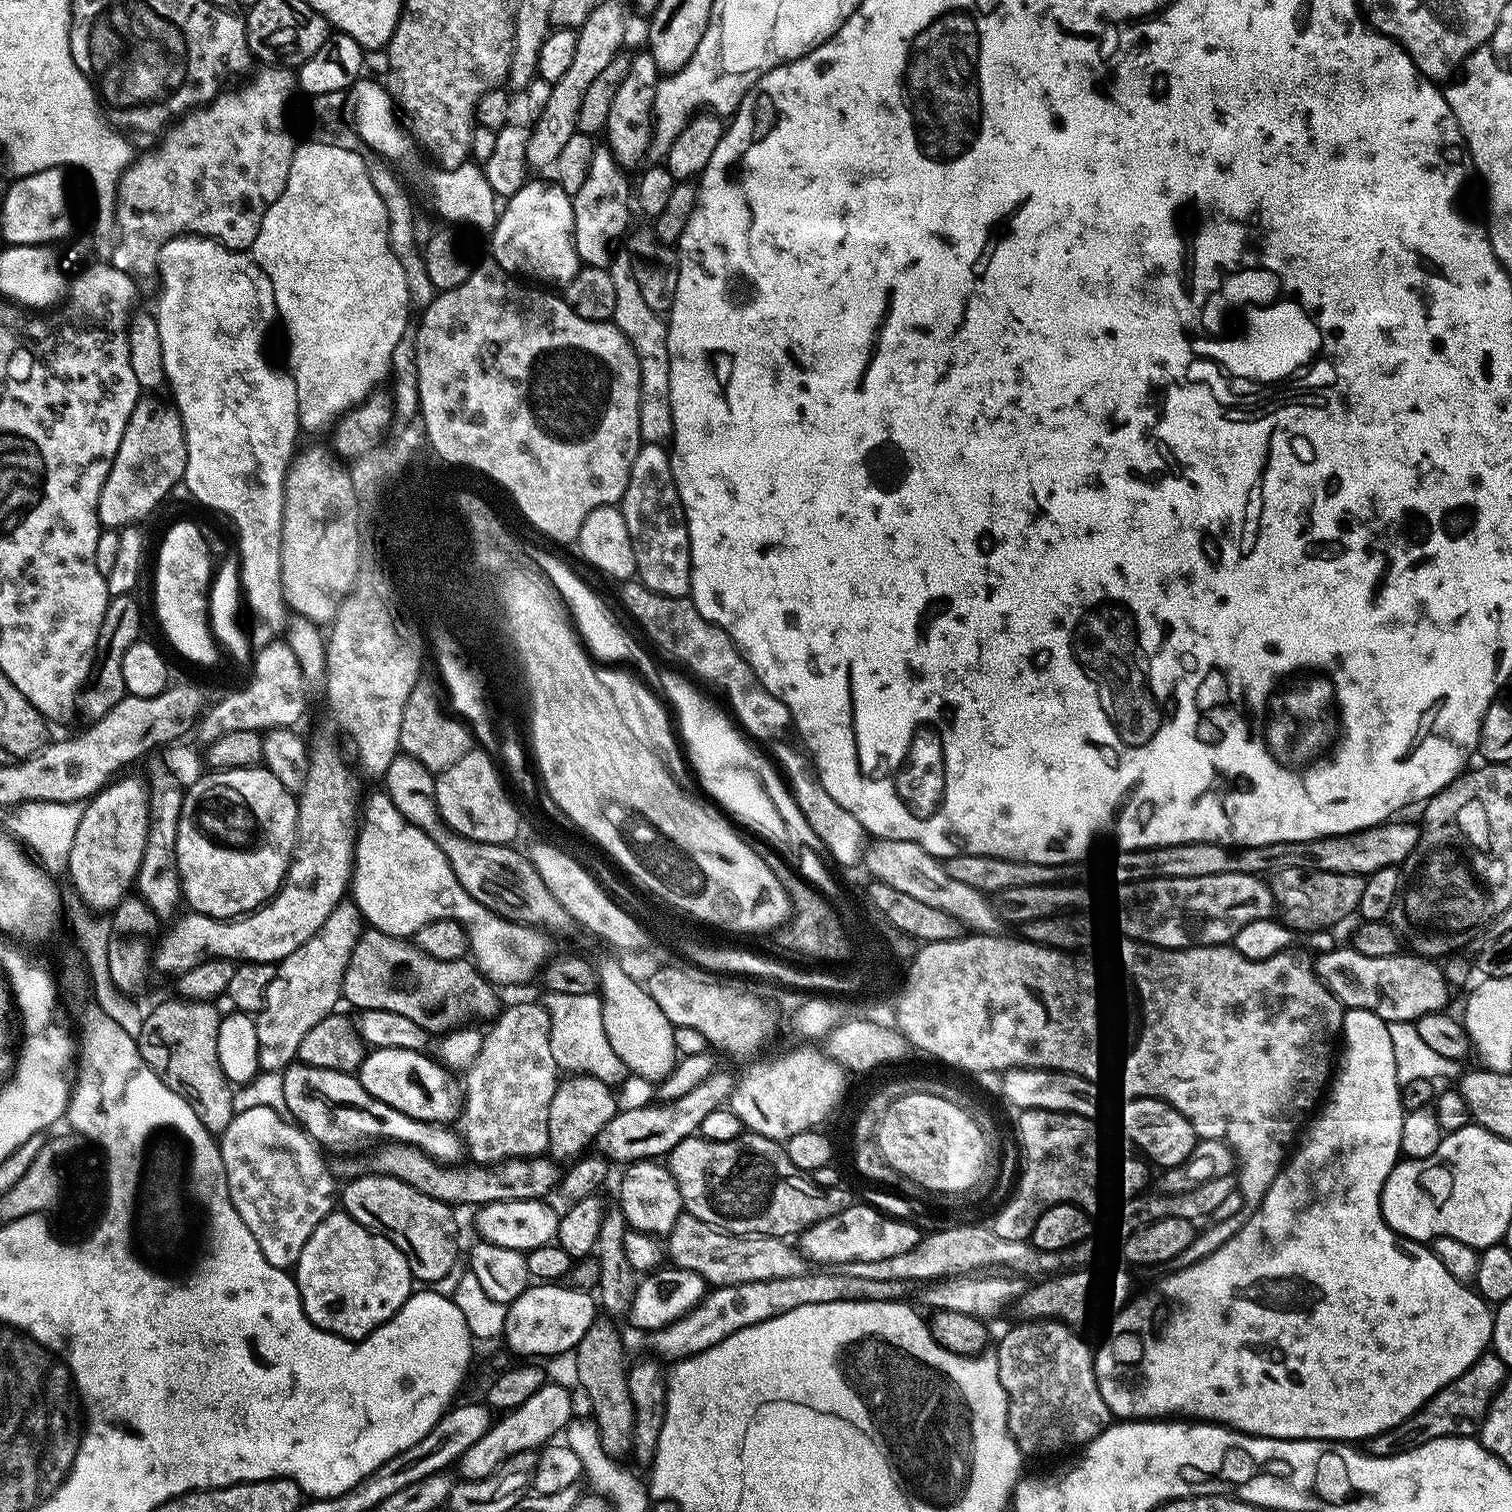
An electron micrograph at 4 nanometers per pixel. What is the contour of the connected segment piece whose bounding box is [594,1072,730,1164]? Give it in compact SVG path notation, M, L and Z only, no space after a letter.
M711 1074L690 1090L688 1094L672 1102L649 1104L638 1110L617 1111L617 1114L598 1131L594 1139L595 1150L611 1163L636 1163L638 1160L657 1159L672 1152L674 1146L688 1136L695 1135L702 1121L710 1112L721 1107L730 1094L730 1082L724 1074Z

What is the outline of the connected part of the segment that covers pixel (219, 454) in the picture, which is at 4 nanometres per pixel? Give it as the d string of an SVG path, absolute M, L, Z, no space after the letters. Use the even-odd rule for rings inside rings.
M180 236L176 240L166 242L162 246L158 261L158 281L160 280L160 301L154 307L158 334L162 342L162 362L164 363L164 379L167 387L172 387L171 399L182 418L184 437L186 438L186 470L182 481L183 487L188 487L188 492L200 504L212 508L212 512L219 514L224 508L224 498L232 498L254 486L254 480L264 482L284 482L284 475L288 472L288 465L297 451L296 435L302 432L298 418L298 390L294 390L294 378L291 373L276 367L273 372L268 370L273 361L268 356L264 347L268 344L268 335L272 327L277 327L276 303L274 302L274 286L270 286L270 278L247 251L228 248L219 240L210 240L202 236ZM234 456L240 456L236 464L230 464Z

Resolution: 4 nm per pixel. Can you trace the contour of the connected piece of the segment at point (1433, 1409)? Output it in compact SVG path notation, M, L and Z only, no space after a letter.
M1495 1354L1479 1356L1474 1366L1470 1366L1470 1370L1466 1370L1454 1382L1438 1390L1438 1394L1434 1394L1434 1398L1427 1400L1415 1414L1406 1418L1406 1422L1367 1441L1367 1451L1374 1456L1396 1456L1402 1451L1417 1448L1419 1444L1425 1444L1443 1436L1475 1437L1480 1431L1480 1423L1484 1421L1489 1406L1492 1405L1496 1391L1500 1389L1505 1379L1506 1369L1499 1356Z

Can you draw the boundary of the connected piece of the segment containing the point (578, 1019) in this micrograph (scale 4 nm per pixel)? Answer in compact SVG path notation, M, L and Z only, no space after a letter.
M545 991L543 993L543 998L540 998L540 1003L542 1007L544 1007L545 1011L548 1014L549 1018L549 1036L550 1036L550 1054L554 1057L554 1062L559 1069L566 1069L566 1072L583 1072L587 1076L592 1076L598 1078L599 1081L602 1081L604 1084L609 1086L616 1086L619 1085L621 1081L624 1080L625 1076L627 1075L627 1068L624 1064L620 1063L620 1059L618 1059L617 1055L614 1054L612 1048L607 1046L601 1046L598 1048L598 1044L602 1042L601 1034L603 1033L603 1028L600 1025L600 1012L601 1012L601 999L599 995L592 993L590 995L580 995L580 994L558 994L557 992L549 992Z

